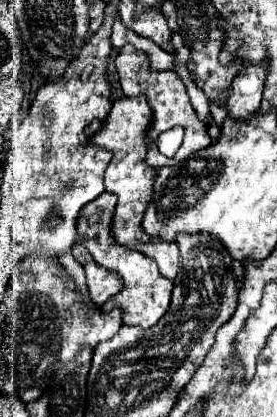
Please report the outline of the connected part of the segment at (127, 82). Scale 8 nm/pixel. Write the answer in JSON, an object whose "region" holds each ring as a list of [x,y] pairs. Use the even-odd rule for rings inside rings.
{"region":[[[125,44],[119,52],[117,52],[117,58],[115,58],[115,68],[117,68],[117,74],[119,74],[119,82],[121,82],[121,88],[123,88],[123,94],[125,96],[147,96],[151,108],[153,108],[153,130],[149,132],[149,152],[147,152],[147,162],[151,166],[165,166],[165,164],[173,164],[173,162],[181,162],[181,160],[187,160],[193,152],[203,150],[212,144],[211,137],[209,136],[208,126],[205,122],[201,122],[197,118],[197,112],[193,110],[191,102],[189,102],[189,96],[187,96],[187,90],[181,82],[181,78],[175,74],[175,72],[167,72],[167,70],[161,70],[161,72],[155,72],[149,68],[149,58],[145,52],[137,50],[133,44]],[[173,126],[183,126],[185,128],[185,138],[183,138],[183,144],[177,152],[175,158],[166,158],[159,150],[157,150],[157,136],[163,132],[163,130],[169,130]]]}

